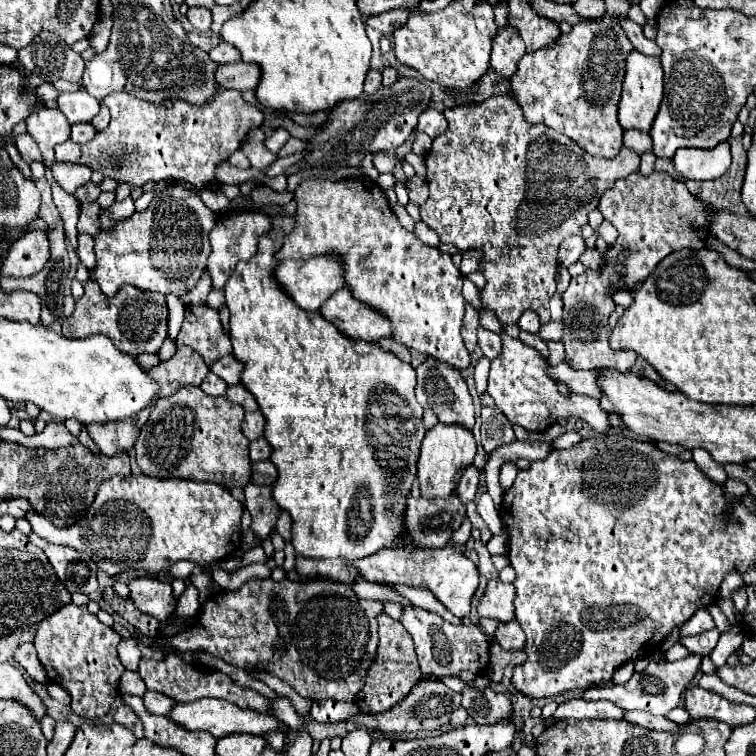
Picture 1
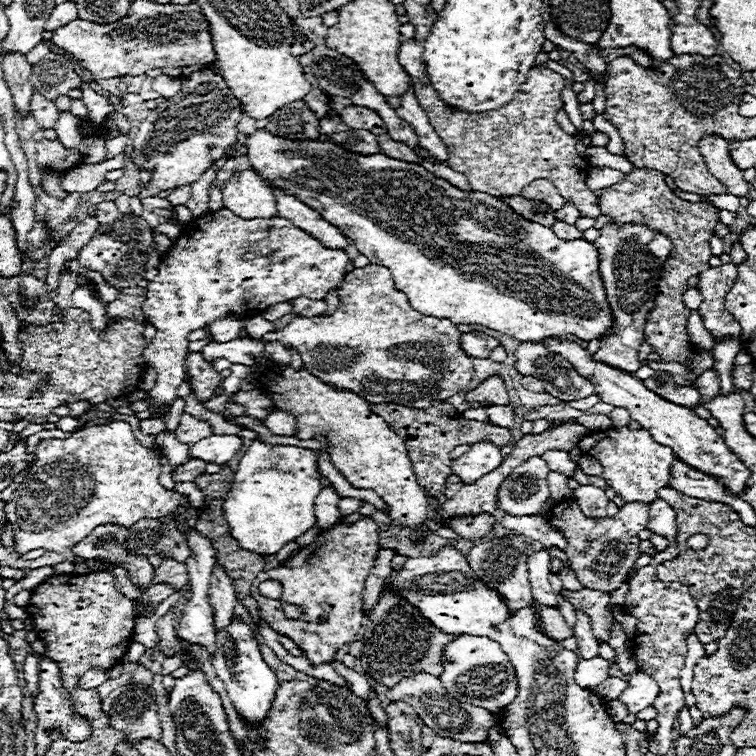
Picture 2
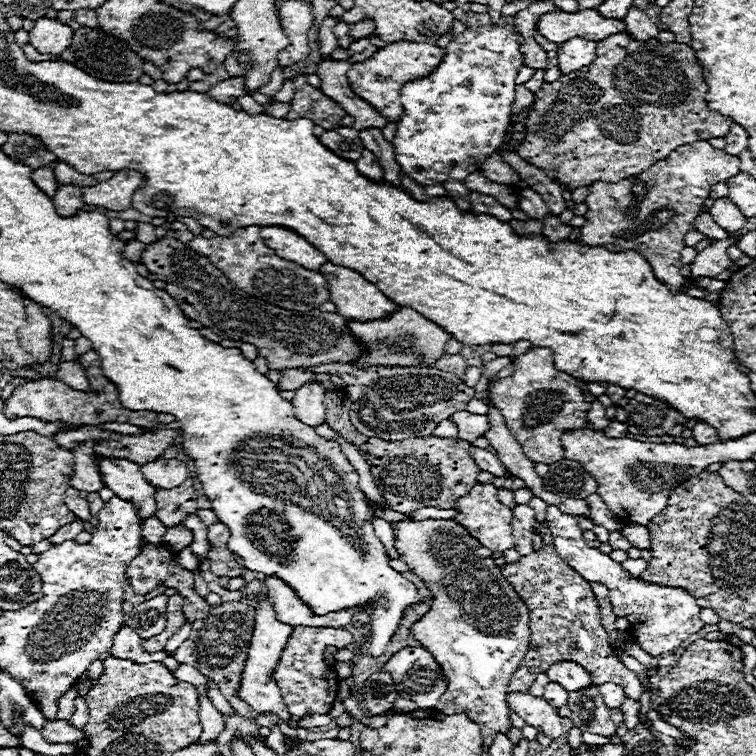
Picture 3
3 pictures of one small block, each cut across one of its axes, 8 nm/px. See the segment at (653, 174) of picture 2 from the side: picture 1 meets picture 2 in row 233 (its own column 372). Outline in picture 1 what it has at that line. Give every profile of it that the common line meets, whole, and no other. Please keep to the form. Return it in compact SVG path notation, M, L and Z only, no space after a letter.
M380 614L376 620L380 626L378 628L380 642L378 642L378 650L376 650L376 660L372 662L372 668L368 670L362 692L356 696L358 708L362 712L370 712L370 714L378 714L378 712L392 708L396 702L400 702L412 690L412 684L416 684L416 680L422 676L422 672L418 668L416 652L414 652L412 636L408 636L408 632L404 632L402 624L394 618L390 618L388 614Z

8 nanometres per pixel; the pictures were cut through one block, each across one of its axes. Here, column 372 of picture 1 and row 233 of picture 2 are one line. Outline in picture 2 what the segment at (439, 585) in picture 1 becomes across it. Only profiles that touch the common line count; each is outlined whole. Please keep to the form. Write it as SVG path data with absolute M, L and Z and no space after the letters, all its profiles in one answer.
M556 220L556 224L552 226L552 230L556 232L558 238L564 238L564 240L576 240L576 238L584 238L580 230L576 230L576 226L570 226L566 222L560 222Z

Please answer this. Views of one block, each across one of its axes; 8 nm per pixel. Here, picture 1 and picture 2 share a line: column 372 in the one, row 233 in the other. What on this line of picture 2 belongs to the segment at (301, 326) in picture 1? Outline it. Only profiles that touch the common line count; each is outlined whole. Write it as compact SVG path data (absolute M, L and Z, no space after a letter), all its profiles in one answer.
M256 130L252 136L248 136L246 148L248 148L246 156L250 158L250 166L256 172L260 172L262 180L272 180L274 186L288 190L288 194L296 194L300 202L308 202L308 206L312 206L314 210L320 210L320 216L324 220L332 222L336 228L340 228L344 236L354 240L362 256L366 256L372 264L386 266L392 272L396 288L404 290L404 294L408 294L412 308L422 314L448 318L454 324L484 324L520 342L542 342L544 338L550 338L550 336L568 336L568 334L574 334L580 340L594 340L594 338L602 338L612 326L612 314L608 310L608 300L606 300L604 286L602 286L600 272L598 272L598 250L588 240L560 240L550 228L544 228L536 222L526 222L524 218L520 218L510 206L504 206L504 202L500 202L496 196L490 196L484 192L462 192L454 188L450 182L434 176L420 164L400 162L384 154L362 156L362 154L346 152L342 146L336 146L334 142L308 142L308 140L296 142L296 140L272 136L266 130Z

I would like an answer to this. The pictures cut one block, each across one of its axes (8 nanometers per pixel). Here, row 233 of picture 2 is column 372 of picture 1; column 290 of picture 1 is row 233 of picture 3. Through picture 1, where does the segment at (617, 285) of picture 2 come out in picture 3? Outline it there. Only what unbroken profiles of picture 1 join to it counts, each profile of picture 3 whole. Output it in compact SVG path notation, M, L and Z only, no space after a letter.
M694 142L688 146L676 148L666 160L660 160L652 164L644 174L636 174L636 178L628 178L624 182L594 182L590 186L590 194L586 196L588 212L586 212L586 224L580 228L582 242L588 246L604 246L610 252L624 252L624 250L638 250L654 268L654 274L660 282L664 282L674 294L684 292L684 282L694 280L698 282L698 288L720 292L726 282L714 280L714 278L684 278L680 274L680 268L684 266L680 260L680 252L686 246L684 236L686 232L694 230L694 218L702 212L704 200L710 196L712 184L726 182L732 174L740 172L740 160L738 156L730 156L724 150L712 148L708 142Z

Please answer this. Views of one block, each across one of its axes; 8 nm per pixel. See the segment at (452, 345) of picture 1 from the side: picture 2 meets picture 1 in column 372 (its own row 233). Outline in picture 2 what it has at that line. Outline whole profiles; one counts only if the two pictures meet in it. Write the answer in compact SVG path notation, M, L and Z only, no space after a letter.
M220 208L188 222L188 226L182 230L182 236L162 258L158 276L146 286L148 298L142 302L146 322L156 328L156 336L146 344L146 350L142 354L158 374L158 382L150 390L154 404L172 404L176 400L176 388L184 382L184 354L188 348L188 332L212 324L214 320L224 316L256 316L272 304L294 300L298 296L324 300L324 296L332 288L340 288L348 262L350 260L346 250L326 248L320 240L292 226L292 222L288 222L286 218L274 216L244 220L228 208Z

